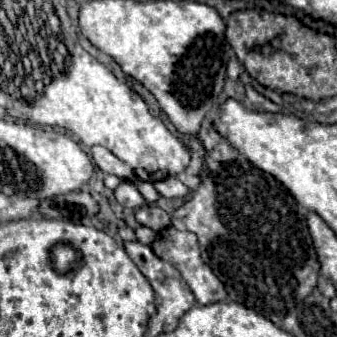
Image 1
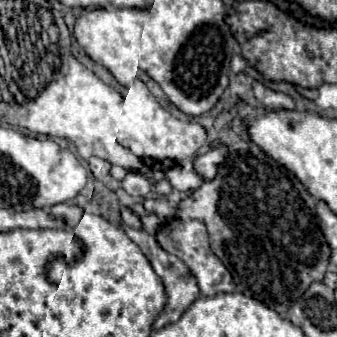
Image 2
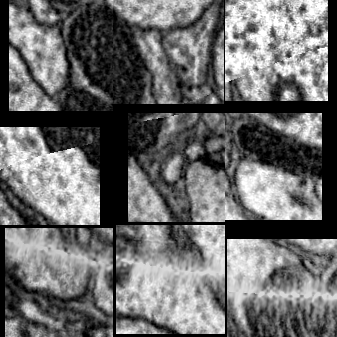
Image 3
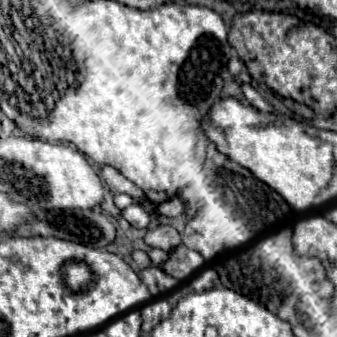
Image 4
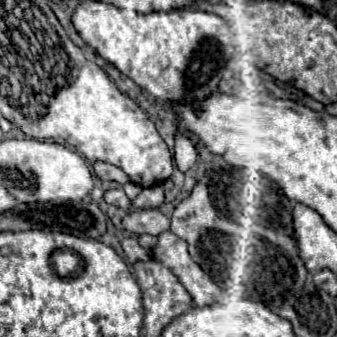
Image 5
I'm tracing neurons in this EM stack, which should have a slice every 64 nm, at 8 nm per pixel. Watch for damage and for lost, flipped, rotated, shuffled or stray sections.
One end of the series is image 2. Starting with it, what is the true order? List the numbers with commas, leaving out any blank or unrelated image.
2, 1, 4, 5, 3

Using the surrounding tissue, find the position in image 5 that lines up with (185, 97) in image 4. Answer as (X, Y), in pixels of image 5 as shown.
(184, 99)

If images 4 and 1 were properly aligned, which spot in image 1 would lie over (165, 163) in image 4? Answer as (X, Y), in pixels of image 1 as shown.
(154, 146)

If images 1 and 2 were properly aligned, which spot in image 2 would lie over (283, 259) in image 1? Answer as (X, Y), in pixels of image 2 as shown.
(287, 248)

